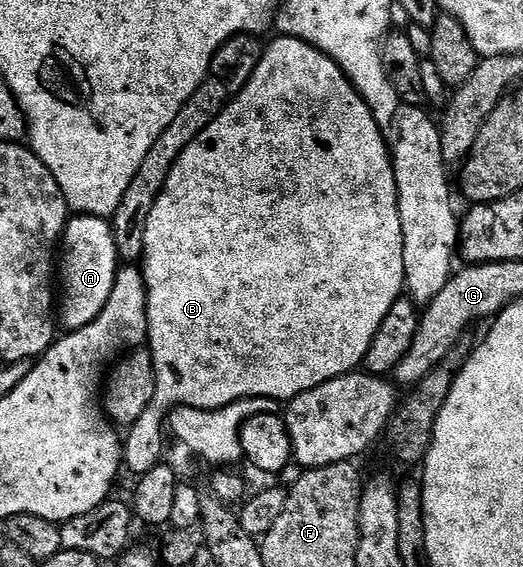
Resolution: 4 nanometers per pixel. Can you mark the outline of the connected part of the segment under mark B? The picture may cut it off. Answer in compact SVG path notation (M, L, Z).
M279 36L275 38L271 45L268 43L264 47L261 62L257 66L257 70L253 70L247 85L228 100L227 107L209 122L209 126L205 126L205 130L201 130L201 134L197 134L197 138L193 142L189 142L189 146L185 146L185 150L173 166L169 178L163 183L163 192L157 198L157 202L153 202L153 210L145 222L145 242L143 243L141 267L147 287L147 317L149 318L147 344L155 366L155 393L149 402L149 406L145 406L145 414L141 414L141 418L137 418L137 422L126 429L127 436L125 432L125 439L122 441L123 462L126 471L136 472L136 477L142 478L146 472L153 470L156 464L164 459L163 432L165 436L165 421L170 417L171 409L200 408L201 410L213 410L214 408L224 408L238 400L251 400L254 396L290 402L295 396L305 394L305 390L313 390L333 378L343 376L346 372L356 371L366 361L369 346L377 334L377 330L381 330L381 322L385 322L385 314L389 314L389 310L393 310L393 306L405 292L405 258L403 257L403 239L401 238L401 214L397 206L397 182L395 181L395 171L391 165L391 149L388 137L385 135L384 129L373 118L369 106L361 98L359 91L351 85L351 79L341 70L341 66L337 66L337 62L333 62L333 58L321 54L321 50L317 50L312 44L306 44L297 38L289 38L288 36Z

